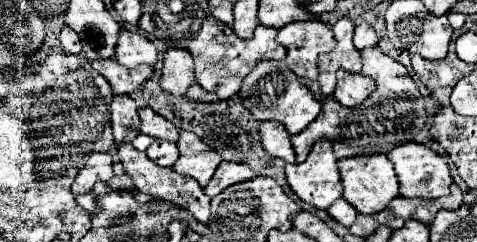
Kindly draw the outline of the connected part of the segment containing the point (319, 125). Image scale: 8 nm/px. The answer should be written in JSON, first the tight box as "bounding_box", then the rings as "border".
{"bounding_box":[292,46,422,164],"border":[[[378,46],[362,50],[360,56],[364,62],[362,74],[376,80],[376,84],[378,84],[376,92],[368,98],[368,102],[364,102],[362,106],[356,106],[356,108],[344,108],[332,98],[326,100],[322,104],[322,110],[316,116],[316,120],[306,130],[292,136],[296,164],[304,162],[304,158],[308,156],[314,142],[322,136],[334,144],[334,152],[338,158],[346,158],[346,156],[380,154],[380,152],[388,154],[398,144],[406,142],[406,134],[412,136],[416,130],[422,128],[420,122],[414,120],[416,102],[422,100],[422,94],[420,94],[416,82],[404,74],[404,66],[400,62],[392,60],[390,56],[386,56],[384,52],[380,52]]]}

